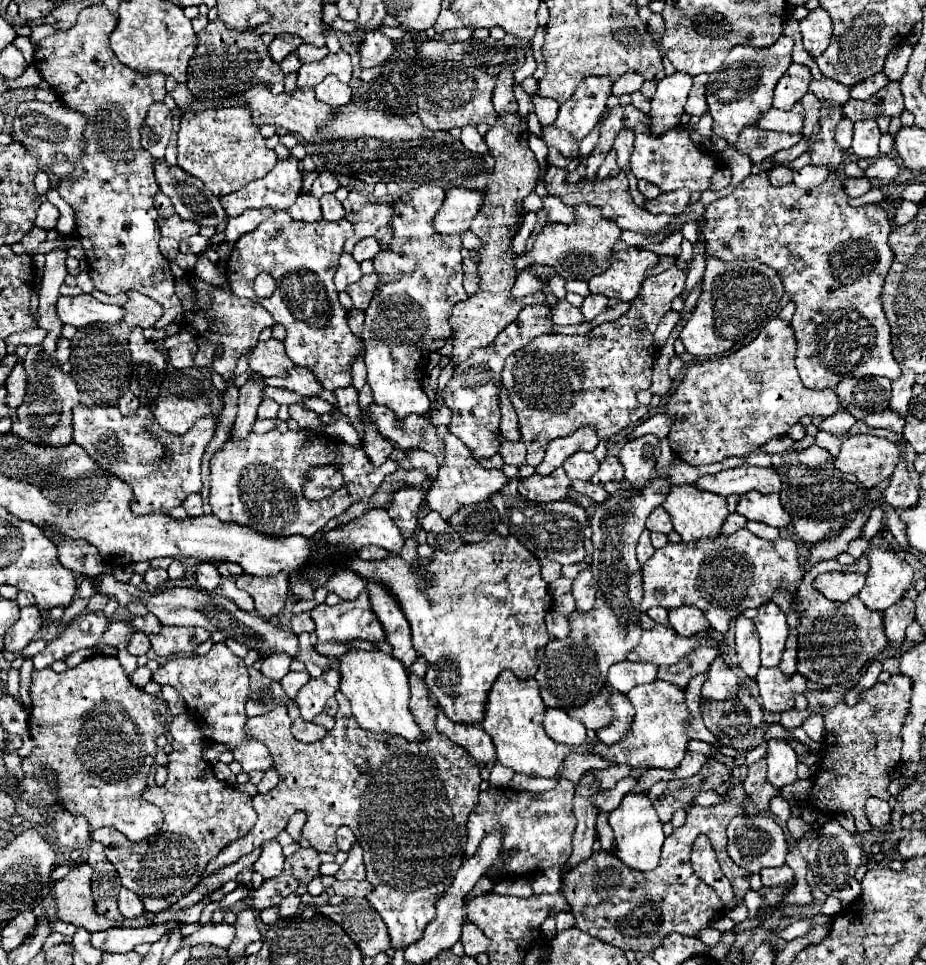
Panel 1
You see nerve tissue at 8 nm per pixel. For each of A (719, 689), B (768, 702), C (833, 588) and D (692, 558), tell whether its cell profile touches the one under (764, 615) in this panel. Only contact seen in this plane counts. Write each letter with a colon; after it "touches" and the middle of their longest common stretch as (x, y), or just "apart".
A: apart
B: touches (768, 667)
C: apart
D: touches (765, 602)

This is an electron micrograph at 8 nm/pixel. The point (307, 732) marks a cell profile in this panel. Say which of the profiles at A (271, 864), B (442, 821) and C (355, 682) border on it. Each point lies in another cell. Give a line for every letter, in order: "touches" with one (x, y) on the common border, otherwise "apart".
A: apart
B: touches (303, 741)
C: apart

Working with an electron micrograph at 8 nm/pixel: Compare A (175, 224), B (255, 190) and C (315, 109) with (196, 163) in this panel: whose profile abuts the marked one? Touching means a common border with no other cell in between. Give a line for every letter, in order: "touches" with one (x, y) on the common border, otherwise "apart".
A: apart
B: touches (250, 182)
C: touches (250, 115)

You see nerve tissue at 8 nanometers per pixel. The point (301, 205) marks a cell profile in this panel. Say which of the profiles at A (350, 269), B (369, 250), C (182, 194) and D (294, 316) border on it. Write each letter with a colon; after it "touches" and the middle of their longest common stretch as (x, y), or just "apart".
A: apart
B: apart
C: apart
D: touches (300, 220)

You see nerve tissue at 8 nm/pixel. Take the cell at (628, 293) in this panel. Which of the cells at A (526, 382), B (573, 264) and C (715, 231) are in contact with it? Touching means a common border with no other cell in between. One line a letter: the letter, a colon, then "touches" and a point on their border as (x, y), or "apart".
A: touches (639, 290)
B: touches (608, 264)
C: apart

